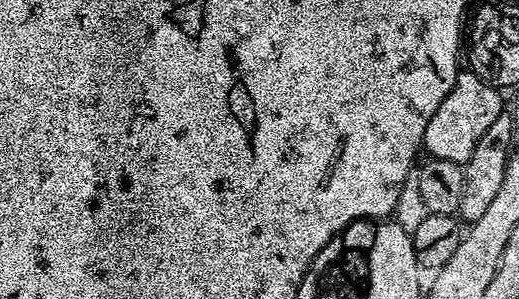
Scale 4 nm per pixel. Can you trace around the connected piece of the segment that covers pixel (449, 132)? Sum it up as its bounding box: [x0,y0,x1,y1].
[423,71,503,166]

